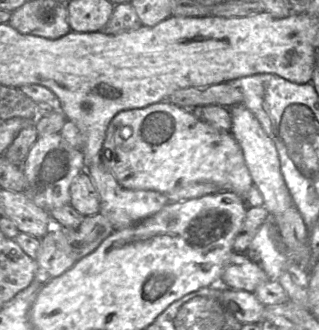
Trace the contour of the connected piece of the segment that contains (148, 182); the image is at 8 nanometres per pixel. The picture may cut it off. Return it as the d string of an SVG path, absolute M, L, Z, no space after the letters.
M170 101L119 112L107 128L101 160L116 181L129 190L151 190L166 195L192 183L210 182L219 189L232 191L245 199L254 185L243 150L232 133L211 126L198 119L191 109Z

